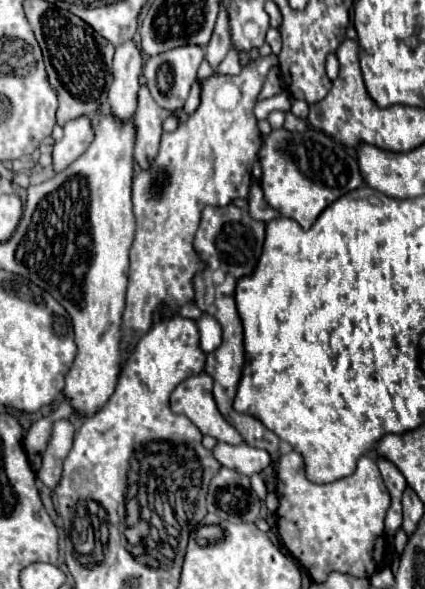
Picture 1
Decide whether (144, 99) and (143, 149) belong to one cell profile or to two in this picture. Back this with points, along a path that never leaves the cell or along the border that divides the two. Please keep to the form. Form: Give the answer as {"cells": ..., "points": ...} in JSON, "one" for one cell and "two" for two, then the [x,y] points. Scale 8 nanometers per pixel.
{"cells":"one","points":[[144,124]]}

